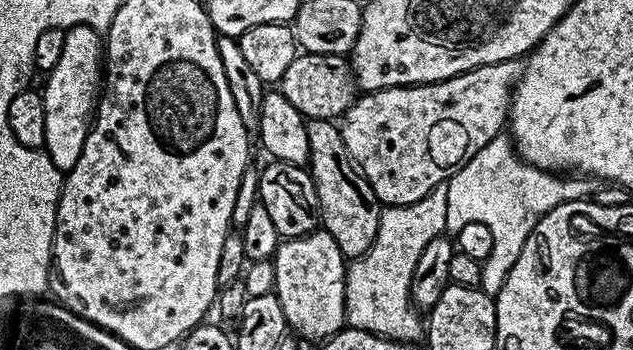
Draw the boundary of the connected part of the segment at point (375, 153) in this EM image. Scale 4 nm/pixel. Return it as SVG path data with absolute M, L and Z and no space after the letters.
M503 60L448 80L433 84L410 84L407 88L383 88L377 92L357 95L355 102L344 111L339 121L342 142L350 150L350 158L362 170L366 182L380 199L381 205L413 204L434 186L445 183L460 169L464 161L474 158L486 142L490 142L509 123L512 93L524 72L525 61Z

